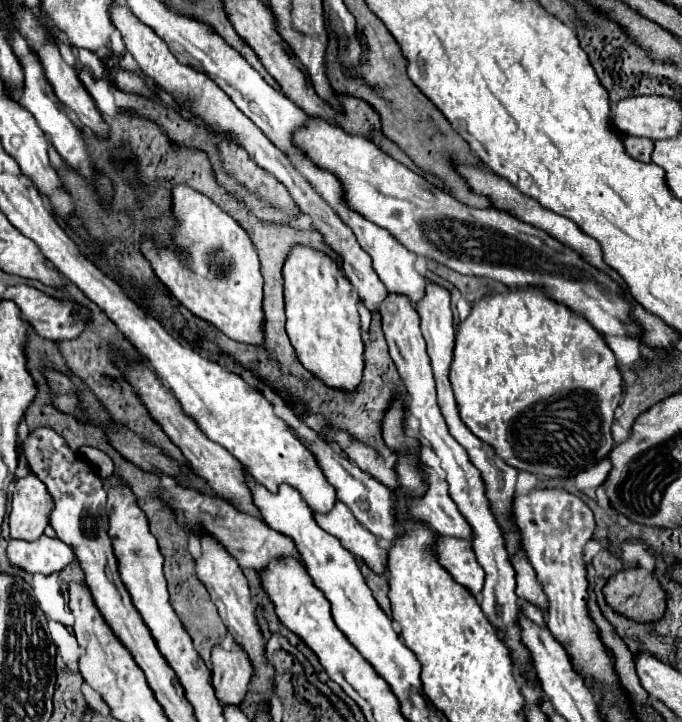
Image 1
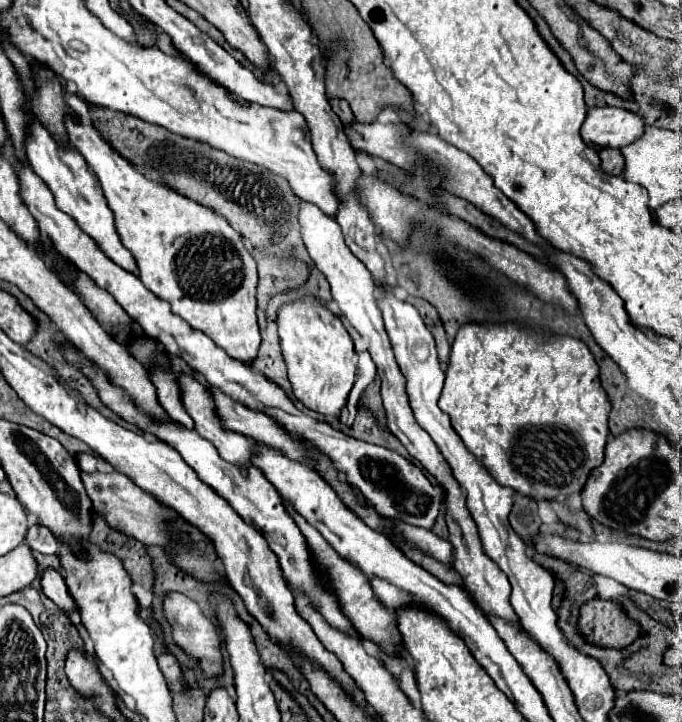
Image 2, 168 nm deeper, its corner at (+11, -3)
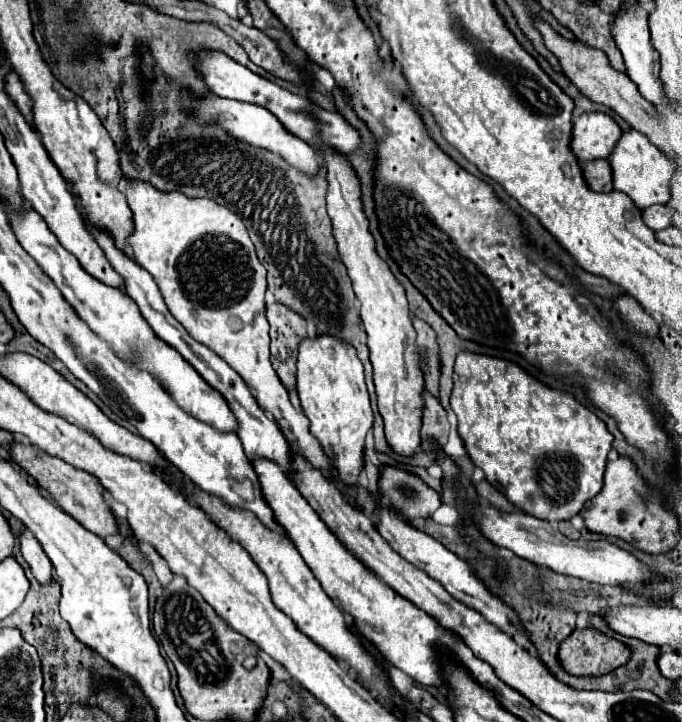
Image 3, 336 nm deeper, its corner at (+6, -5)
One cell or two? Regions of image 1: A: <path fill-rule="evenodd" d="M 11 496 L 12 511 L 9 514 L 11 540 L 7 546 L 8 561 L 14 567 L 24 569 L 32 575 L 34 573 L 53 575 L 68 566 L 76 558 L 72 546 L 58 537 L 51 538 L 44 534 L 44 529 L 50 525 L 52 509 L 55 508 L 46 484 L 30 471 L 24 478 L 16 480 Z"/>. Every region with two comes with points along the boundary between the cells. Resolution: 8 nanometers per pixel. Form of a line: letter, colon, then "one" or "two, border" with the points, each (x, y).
A: two, border (43, 534), (30, 540), (11, 539)

